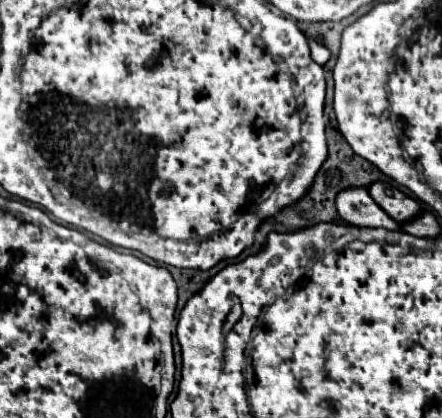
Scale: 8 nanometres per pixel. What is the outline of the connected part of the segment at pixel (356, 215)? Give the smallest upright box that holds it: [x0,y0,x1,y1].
[335,186,399,230]

